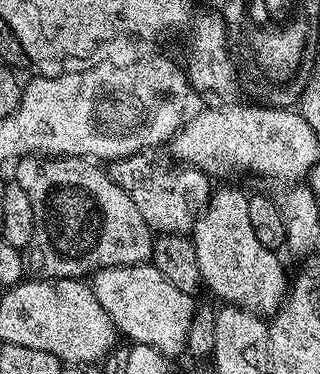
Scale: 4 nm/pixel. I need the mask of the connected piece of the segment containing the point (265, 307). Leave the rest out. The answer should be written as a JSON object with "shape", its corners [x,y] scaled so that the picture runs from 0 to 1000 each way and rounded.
{"shape":[[[691,500],[663,513],[641,556],[616,572],[597,610],[609,687],[622,687],[631,759],[656,767],[703,816],[769,821],[819,848],[850,848],[897,786],[891,714],[863,668],[828,660],[784,602],[772,561],[778,521],[741,500]]]}

